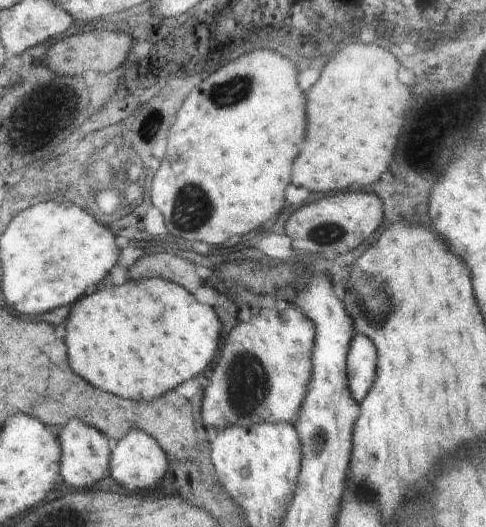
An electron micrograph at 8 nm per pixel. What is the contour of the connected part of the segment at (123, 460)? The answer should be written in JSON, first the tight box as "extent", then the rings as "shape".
{"extent":[109,430,169,491],"shape":[[[130,430],[118,442],[113,441],[110,449],[109,473],[118,485],[126,487],[128,491],[146,491],[163,483],[168,471],[169,455],[151,435],[142,430]]]}

